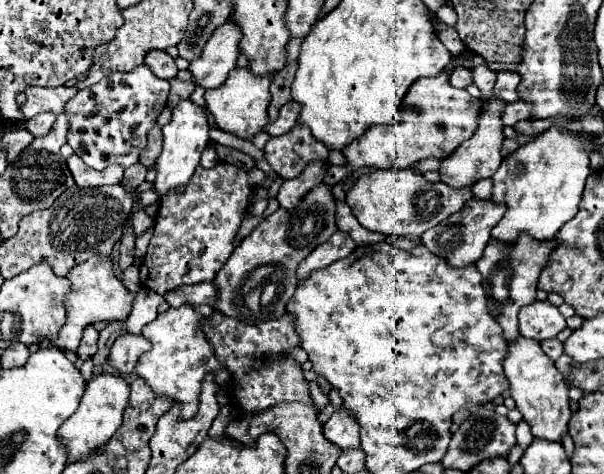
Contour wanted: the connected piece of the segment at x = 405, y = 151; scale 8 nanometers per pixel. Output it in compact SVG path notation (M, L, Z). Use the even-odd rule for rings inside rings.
M440 72L434 78L416 80L408 94L400 104L400 112L404 114L400 124L388 126L370 126L360 138L350 142L342 154L346 164L330 166L324 178L326 184L336 184L348 174L356 172L364 166L374 168L408 168L420 160L448 158L464 140L468 140L476 132L476 116L478 116L478 98L470 96L468 90L454 88L450 84L450 72Z

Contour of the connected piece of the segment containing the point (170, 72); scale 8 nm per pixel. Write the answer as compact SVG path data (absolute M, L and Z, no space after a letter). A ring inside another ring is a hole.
M150 50L150 52L146 54L146 58L144 58L144 64L146 64L158 78L166 78L166 80L174 78L176 72L178 72L178 68L176 68L176 64L174 64L174 58L168 56L164 50Z

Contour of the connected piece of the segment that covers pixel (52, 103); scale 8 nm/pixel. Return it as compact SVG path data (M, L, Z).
M28 86L24 90L26 104L22 106L22 114L26 120L40 114L40 112L60 114L60 112L64 112L66 102L76 96L76 92L78 92L76 88L68 88L68 86L58 86L58 88Z

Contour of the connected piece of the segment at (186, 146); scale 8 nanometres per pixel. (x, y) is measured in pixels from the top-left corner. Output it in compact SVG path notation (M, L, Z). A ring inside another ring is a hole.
M182 98L174 110L172 110L172 120L162 128L164 134L164 148L160 158L156 160L156 170L158 176L154 180L154 188L160 192L160 198L168 192L168 190L182 190L182 186L188 184L190 176L194 174L194 168L200 162L200 154L206 148L206 144L210 142L208 136L210 128L208 128L208 112L206 108L198 106L196 102L192 102L190 98Z

